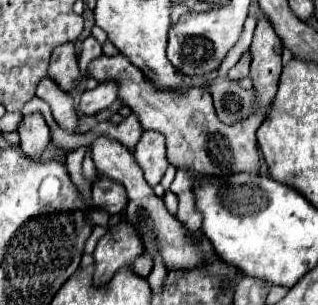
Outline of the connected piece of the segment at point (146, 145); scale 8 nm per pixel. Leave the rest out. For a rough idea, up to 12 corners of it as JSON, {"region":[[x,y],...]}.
{"region":[[142,133],[134,149],[146,181],[158,185],[168,169],[162,133]]}

